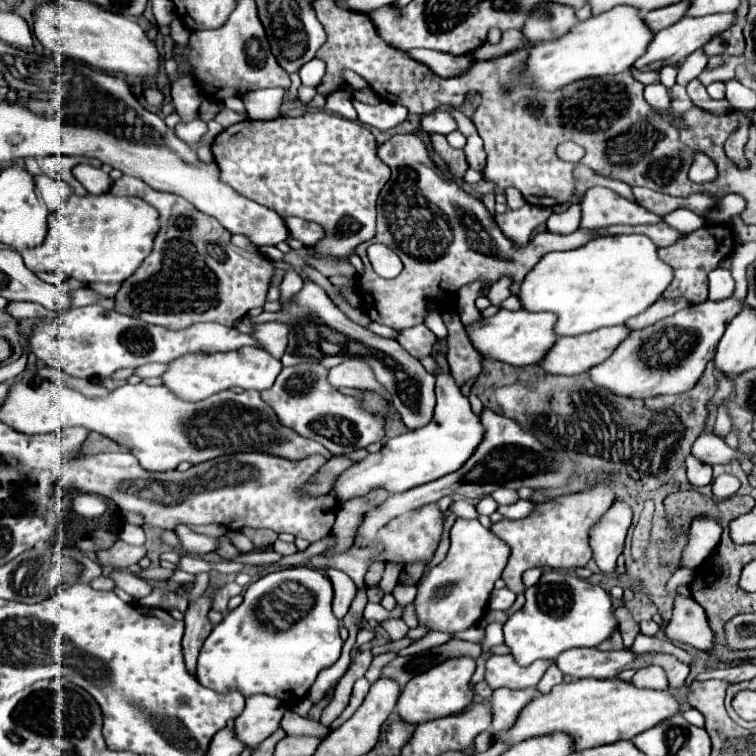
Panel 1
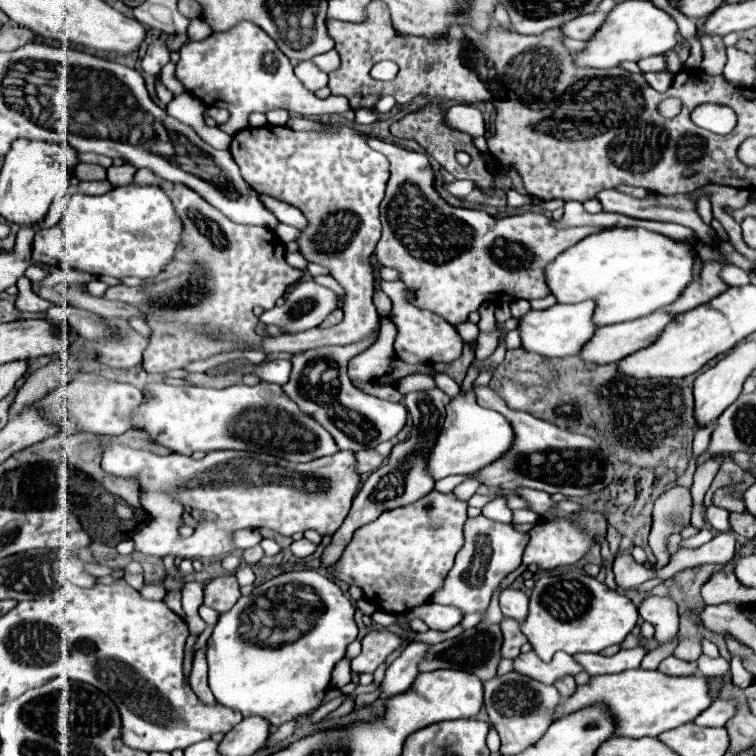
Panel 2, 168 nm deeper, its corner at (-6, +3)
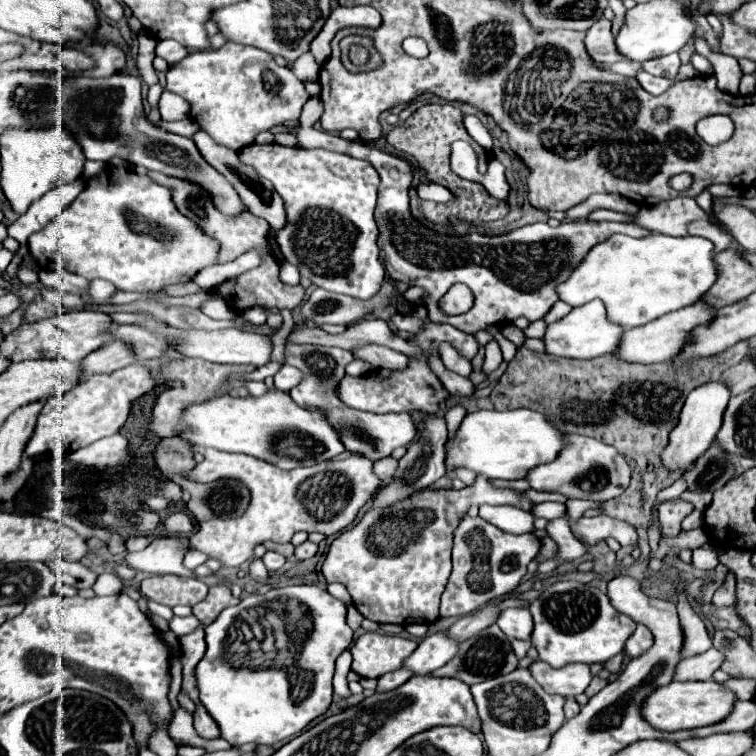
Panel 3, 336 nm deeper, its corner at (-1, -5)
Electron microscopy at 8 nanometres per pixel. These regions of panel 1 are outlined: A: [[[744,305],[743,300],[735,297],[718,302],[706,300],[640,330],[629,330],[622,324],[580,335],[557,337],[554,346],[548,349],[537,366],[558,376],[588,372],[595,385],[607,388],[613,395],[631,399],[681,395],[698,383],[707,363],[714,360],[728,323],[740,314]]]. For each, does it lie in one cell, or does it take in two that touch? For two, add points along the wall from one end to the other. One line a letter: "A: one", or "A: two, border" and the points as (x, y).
A: two, border (630, 330), (604, 360), (598, 362), (587, 371)

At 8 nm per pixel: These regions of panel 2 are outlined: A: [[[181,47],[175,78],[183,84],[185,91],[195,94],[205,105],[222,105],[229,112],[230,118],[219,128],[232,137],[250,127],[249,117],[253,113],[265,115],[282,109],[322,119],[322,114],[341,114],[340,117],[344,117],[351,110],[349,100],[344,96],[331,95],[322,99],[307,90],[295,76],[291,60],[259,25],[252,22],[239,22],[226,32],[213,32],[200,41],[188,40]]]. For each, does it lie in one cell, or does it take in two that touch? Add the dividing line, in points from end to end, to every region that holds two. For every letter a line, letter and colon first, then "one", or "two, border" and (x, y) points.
A: one

